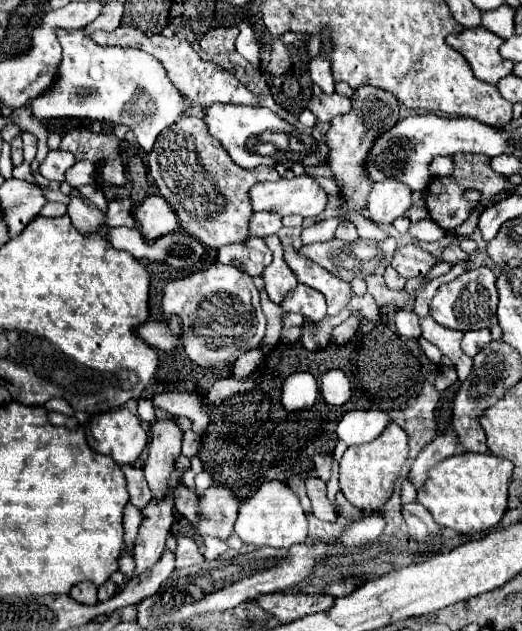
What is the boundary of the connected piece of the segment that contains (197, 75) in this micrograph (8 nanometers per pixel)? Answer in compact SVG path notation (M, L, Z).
M118 27L114 31L96 31L92 33L94 43L98 45L114 45L114 47L132 47L132 49L140 49L150 53L152 57L156 57L158 61L162 61L170 81L176 85L176 89L192 99L192 109L188 111L188 115L202 115L198 113L200 109L212 105L212 103L232 103L232 105L256 105L256 97L230 73L224 71L220 65L212 63L212 61L204 61L198 57L198 53L192 49L192 43L186 39L180 39L178 33L174 33L172 37L166 37L162 33L158 35L146 35L140 29L134 27Z

